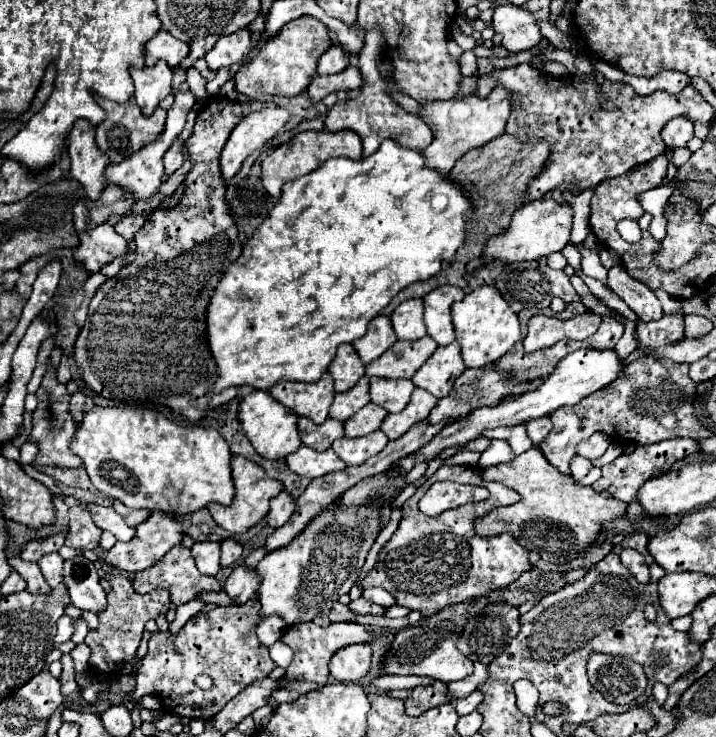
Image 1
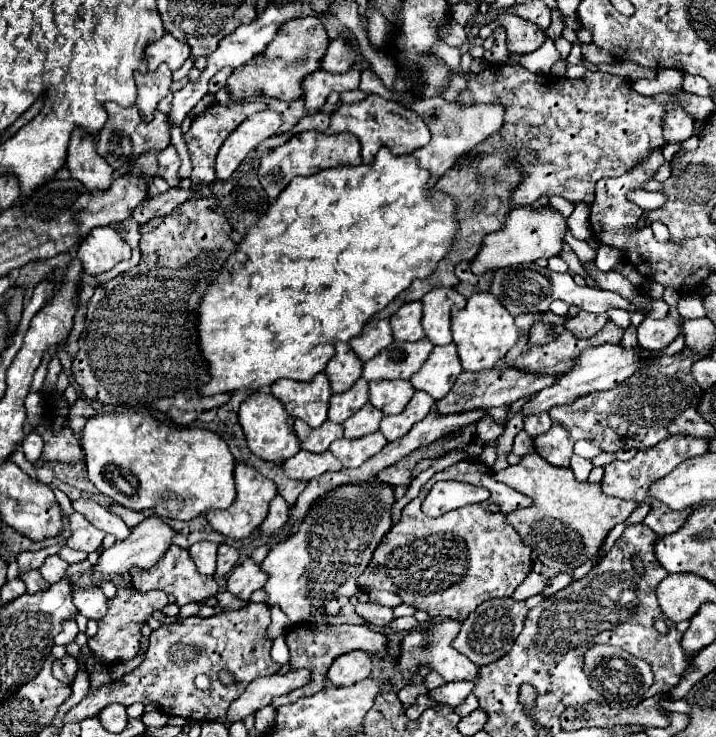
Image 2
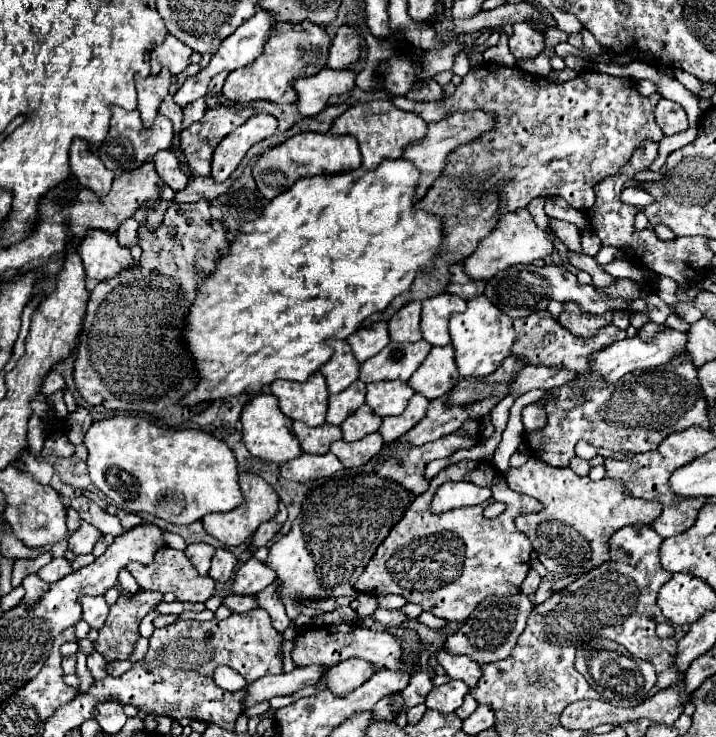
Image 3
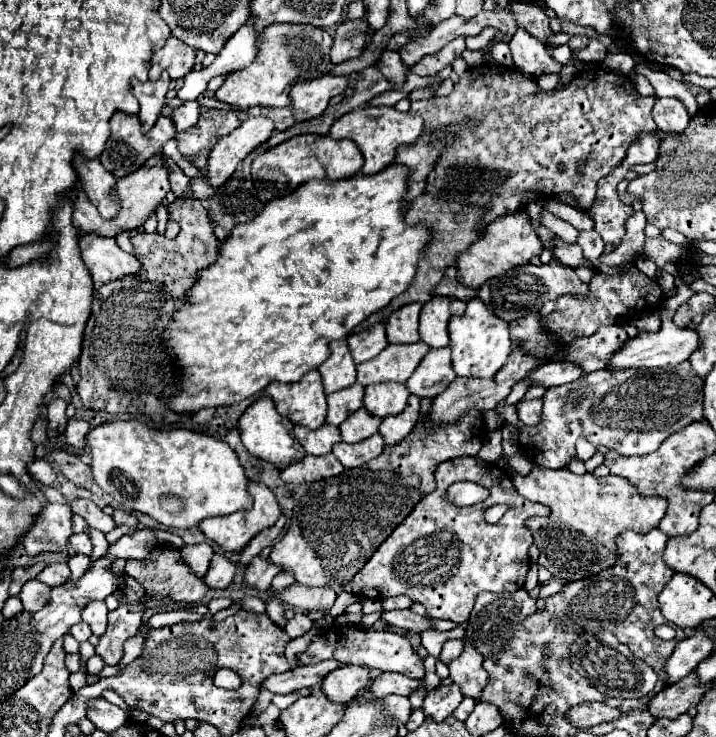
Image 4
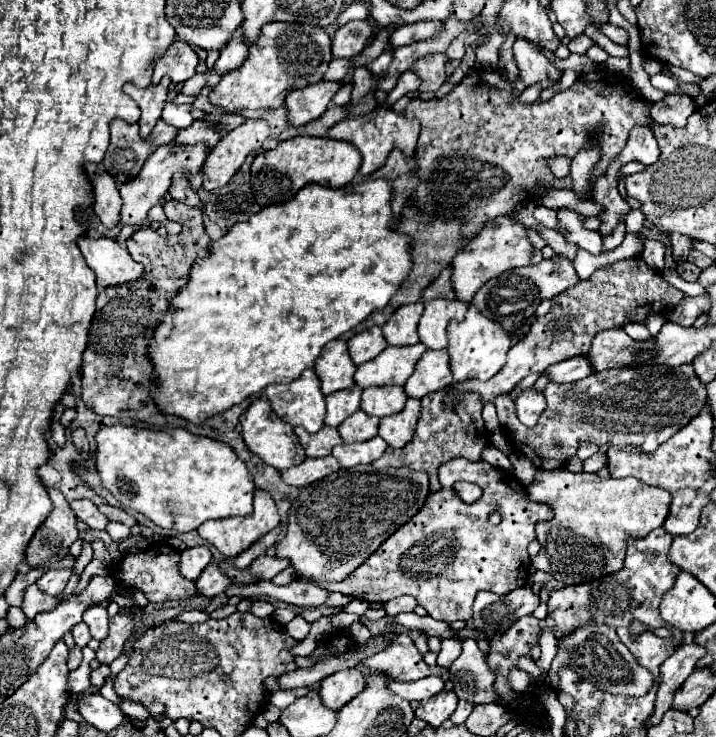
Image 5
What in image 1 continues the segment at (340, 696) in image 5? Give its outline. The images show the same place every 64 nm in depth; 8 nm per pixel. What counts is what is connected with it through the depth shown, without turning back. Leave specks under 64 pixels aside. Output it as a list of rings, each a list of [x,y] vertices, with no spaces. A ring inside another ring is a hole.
[[[350,644],[348,648],[340,648],[330,660],[330,676],[338,682],[356,682],[370,670],[370,656],[370,644]]]

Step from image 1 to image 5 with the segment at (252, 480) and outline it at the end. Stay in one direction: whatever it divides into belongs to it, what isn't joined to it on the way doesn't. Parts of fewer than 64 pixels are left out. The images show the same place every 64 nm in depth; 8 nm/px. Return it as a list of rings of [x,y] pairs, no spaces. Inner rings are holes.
[[[256,488],[254,512],[250,516],[232,516],[228,520],[208,520],[198,528],[198,534],[214,544],[224,556],[244,552],[252,542],[280,524],[278,508],[268,492]]]

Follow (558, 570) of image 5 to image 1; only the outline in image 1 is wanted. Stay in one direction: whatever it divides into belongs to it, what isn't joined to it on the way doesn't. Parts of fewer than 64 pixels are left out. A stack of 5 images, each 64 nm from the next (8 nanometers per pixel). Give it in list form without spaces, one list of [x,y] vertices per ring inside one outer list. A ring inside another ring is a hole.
[[[538,446],[516,456],[512,462],[486,466],[480,470],[484,480],[502,482],[516,490],[522,500],[510,506],[498,506],[486,516],[474,520],[474,528],[480,536],[498,536],[512,532],[516,542],[528,550],[546,554],[546,562],[570,562],[586,552],[586,548],[598,538],[602,522],[612,520],[626,512],[626,502],[616,498],[602,498],[590,486],[578,486],[572,476],[562,476],[540,452]]]

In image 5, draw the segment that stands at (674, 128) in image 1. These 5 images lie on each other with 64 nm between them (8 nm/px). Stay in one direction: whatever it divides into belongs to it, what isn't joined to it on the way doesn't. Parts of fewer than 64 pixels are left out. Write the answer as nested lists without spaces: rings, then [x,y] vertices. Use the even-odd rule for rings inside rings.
[[[674,94],[666,96],[660,102],[652,104],[652,120],[656,124],[670,124],[672,128],[684,128],[688,116],[696,110],[696,104],[686,94]]]

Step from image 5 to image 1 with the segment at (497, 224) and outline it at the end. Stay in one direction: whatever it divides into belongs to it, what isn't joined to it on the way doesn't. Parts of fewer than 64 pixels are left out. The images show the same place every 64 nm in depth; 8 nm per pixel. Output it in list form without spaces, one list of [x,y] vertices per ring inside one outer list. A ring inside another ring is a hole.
[[[552,198],[532,200],[514,212],[512,224],[504,234],[488,240],[484,260],[490,262],[498,258],[502,262],[522,262],[522,260],[538,260],[540,256],[548,256],[550,252],[560,252],[566,244],[570,244],[572,216],[574,210],[570,202],[556,202]]]

